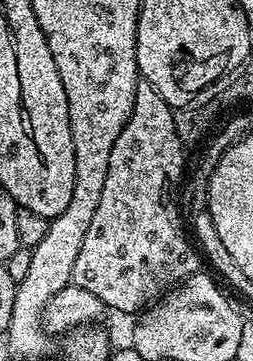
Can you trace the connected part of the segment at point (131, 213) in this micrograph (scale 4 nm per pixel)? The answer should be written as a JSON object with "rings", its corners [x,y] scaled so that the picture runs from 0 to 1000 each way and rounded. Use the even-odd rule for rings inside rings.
{"rings":[[[553,219],[510,338],[494,338],[494,360],[478,360],[462,393],[447,393],[447,416],[431,416],[431,482],[415,482],[399,560],[383,560],[383,584],[368,590],[368,615],[352,615],[352,640],[336,648],[336,670],[320,670],[320,695],[304,704],[304,726],[289,726],[281,762],[289,784],[399,825],[435,861],[443,853],[455,864],[549,870],[791,751],[791,701],[747,654],[739,668],[723,620],[708,612],[708,576],[692,568],[692,529],[723,488],[723,421],[731,404],[715,382],[700,382],[680,291],[621,260],[593,227]]]}

